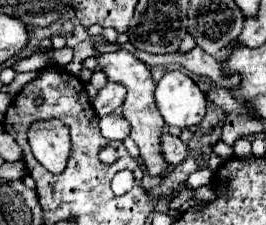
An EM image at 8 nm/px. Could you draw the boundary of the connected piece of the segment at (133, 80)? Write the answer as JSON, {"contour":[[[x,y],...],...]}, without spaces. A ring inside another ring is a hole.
{"contour":[[[110,52],[110,54],[102,54],[96,56],[100,68],[106,72],[108,80],[112,82],[120,82],[126,86],[128,94],[126,94],[126,102],[124,102],[124,116],[128,118],[128,122],[132,124],[132,134],[130,138],[136,142],[136,146],[140,148],[142,160],[150,172],[150,176],[162,176],[168,170],[166,160],[162,160],[162,150],[160,150],[160,136],[164,130],[164,120],[158,112],[158,106],[154,104],[154,80],[152,74],[148,70],[148,66],[144,62],[140,62],[134,54],[118,54],[118,52]]]}

